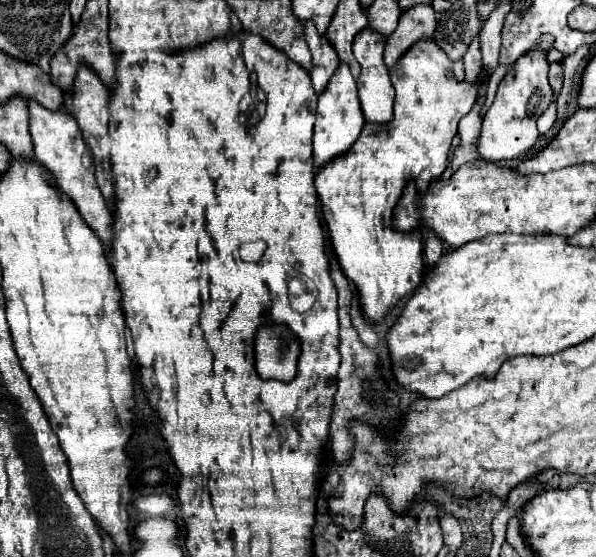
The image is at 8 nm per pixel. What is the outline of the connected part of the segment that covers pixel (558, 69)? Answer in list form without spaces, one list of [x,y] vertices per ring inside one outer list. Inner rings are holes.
[[[560,62],[550,64],[548,79],[552,91],[559,96],[563,85],[563,67]]]

